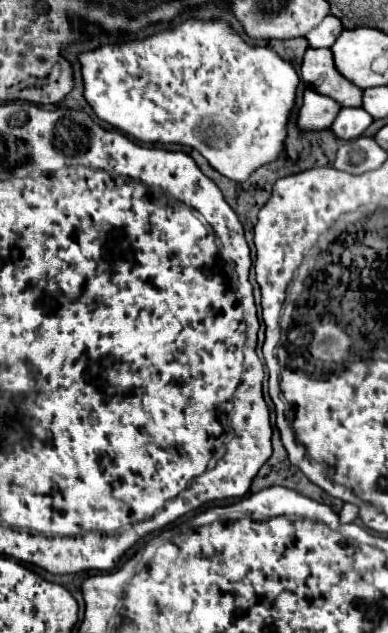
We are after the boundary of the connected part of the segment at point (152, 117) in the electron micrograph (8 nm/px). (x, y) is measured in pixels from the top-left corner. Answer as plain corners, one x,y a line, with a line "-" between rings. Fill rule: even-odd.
191,18
144,41
104,45
96,51
80,53
78,59
86,87
84,97
94,113
142,143
158,141
194,147
208,159
212,169
232,181
246,181
260,165
274,161
284,147
298,75
274,51
246,45
224,21

